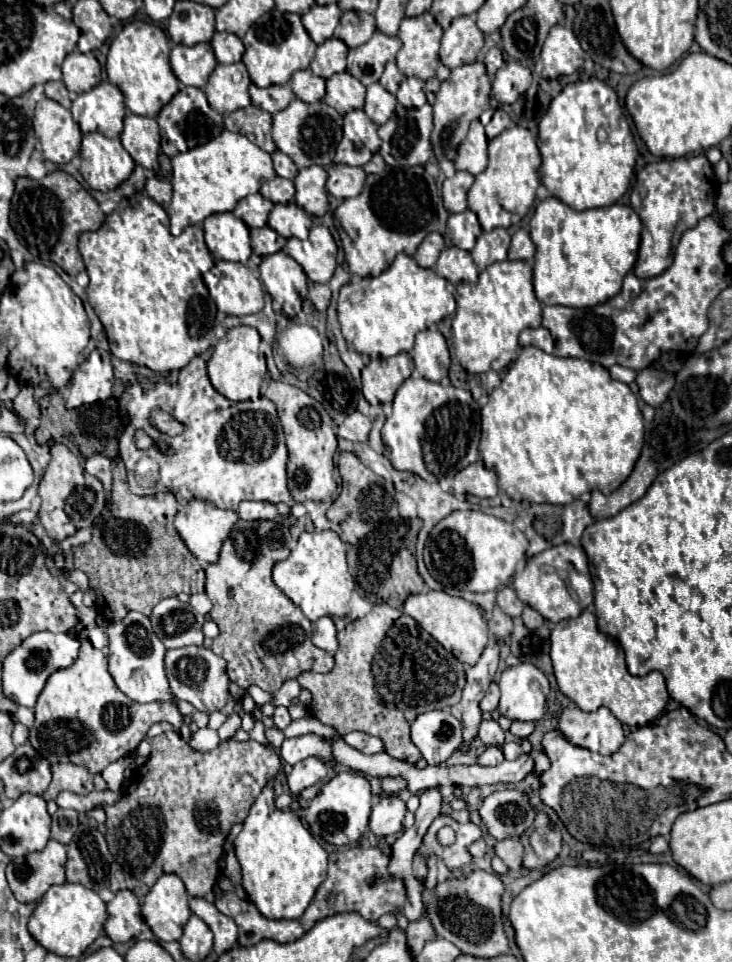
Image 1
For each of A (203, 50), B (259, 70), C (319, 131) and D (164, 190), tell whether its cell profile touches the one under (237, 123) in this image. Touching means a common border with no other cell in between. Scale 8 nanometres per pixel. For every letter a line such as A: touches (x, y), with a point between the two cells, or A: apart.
A: apart
B: apart
C: touches (271, 134)
D: apart

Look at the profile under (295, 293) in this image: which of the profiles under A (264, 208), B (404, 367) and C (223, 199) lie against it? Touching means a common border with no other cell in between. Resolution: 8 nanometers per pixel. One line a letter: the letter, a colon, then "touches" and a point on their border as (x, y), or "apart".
A: apart
B: apart
C: apart

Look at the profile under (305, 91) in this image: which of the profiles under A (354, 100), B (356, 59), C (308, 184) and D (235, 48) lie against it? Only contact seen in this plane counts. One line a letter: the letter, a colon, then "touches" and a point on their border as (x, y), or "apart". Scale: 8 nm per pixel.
A: touches (325, 89)
B: apart
C: apart
D: apart

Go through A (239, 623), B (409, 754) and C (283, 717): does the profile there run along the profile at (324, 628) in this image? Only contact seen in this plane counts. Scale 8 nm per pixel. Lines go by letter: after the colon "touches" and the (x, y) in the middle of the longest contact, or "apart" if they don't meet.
A: touches (315, 644)
B: touches (337, 645)
C: apart

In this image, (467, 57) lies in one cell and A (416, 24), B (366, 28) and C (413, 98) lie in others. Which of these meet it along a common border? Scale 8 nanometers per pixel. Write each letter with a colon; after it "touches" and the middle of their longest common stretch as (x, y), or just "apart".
A: touches (439, 46)
B: apart
C: apart

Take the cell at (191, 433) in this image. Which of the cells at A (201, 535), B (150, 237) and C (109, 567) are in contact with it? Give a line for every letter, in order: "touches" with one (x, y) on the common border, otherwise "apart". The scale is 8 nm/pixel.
A: touches (209, 502)
B: touches (189, 362)
C: touches (139, 494)

